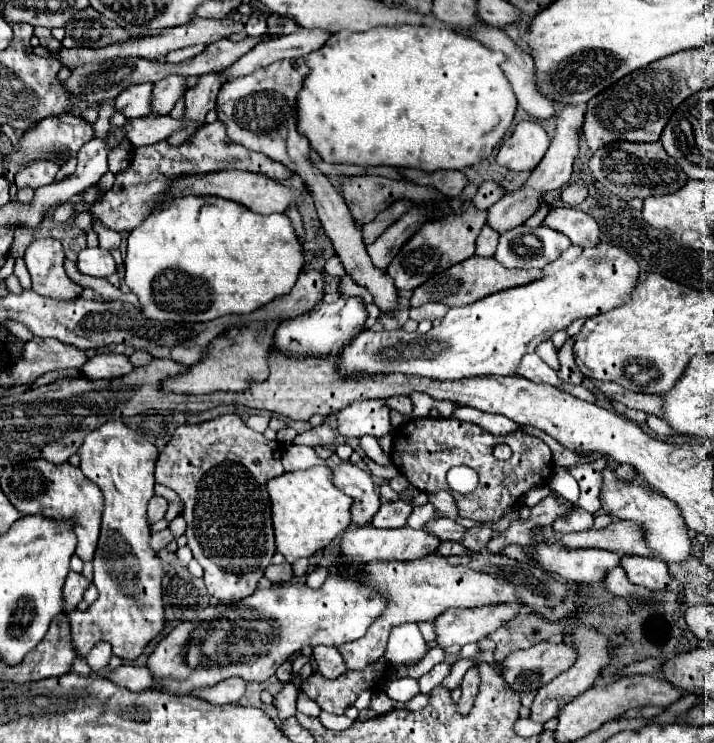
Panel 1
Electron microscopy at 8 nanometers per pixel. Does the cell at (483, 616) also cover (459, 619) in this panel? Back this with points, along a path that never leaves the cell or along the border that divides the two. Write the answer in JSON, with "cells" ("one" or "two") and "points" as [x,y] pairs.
{"cells":"one","points":[[471,618]]}

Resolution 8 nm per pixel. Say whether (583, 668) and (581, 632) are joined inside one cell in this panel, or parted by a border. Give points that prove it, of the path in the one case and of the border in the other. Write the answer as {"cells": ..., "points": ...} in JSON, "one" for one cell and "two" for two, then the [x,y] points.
{"cells":"one","points":[[589,652]]}

